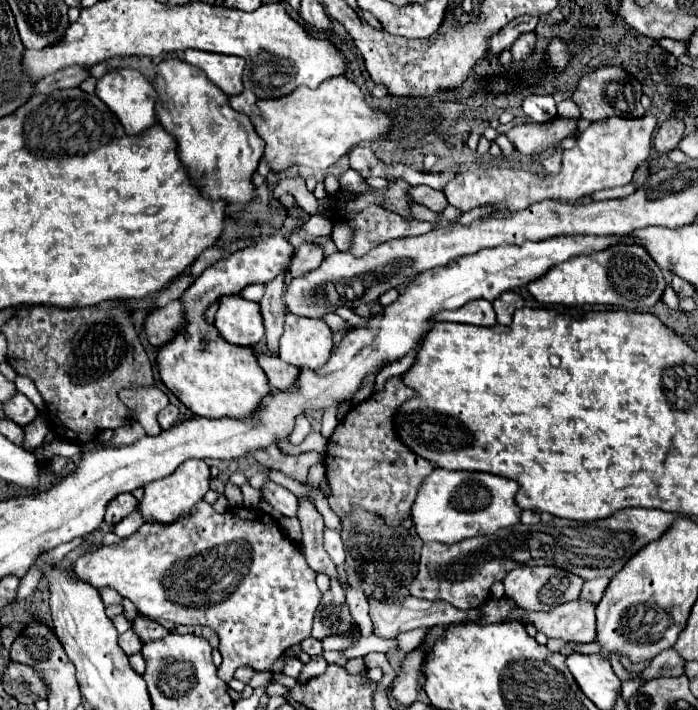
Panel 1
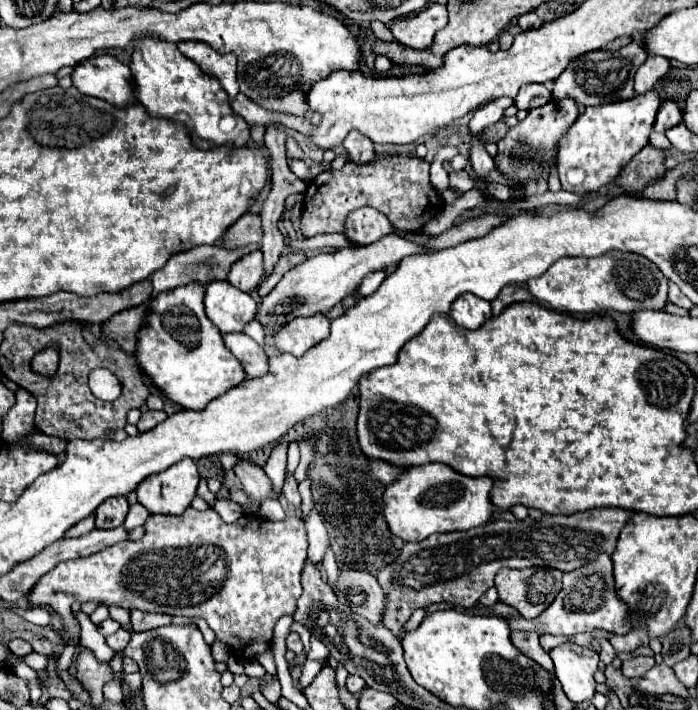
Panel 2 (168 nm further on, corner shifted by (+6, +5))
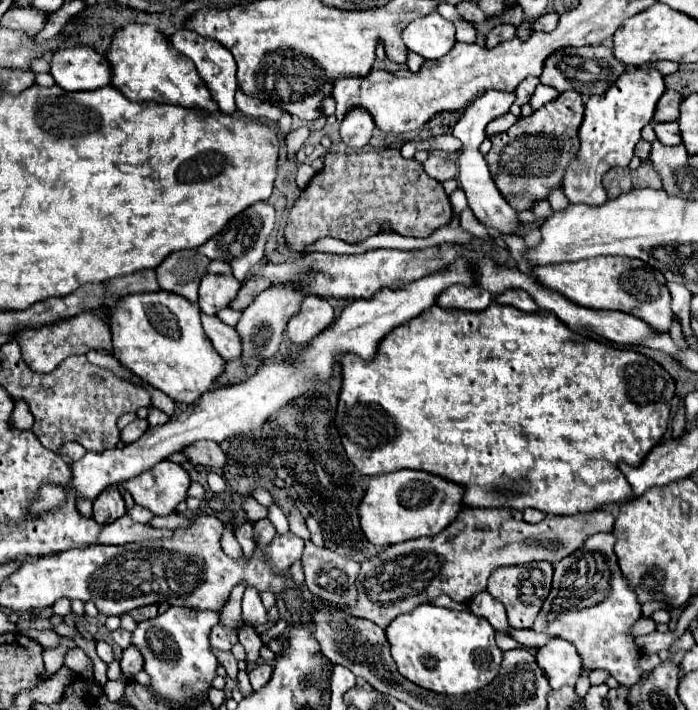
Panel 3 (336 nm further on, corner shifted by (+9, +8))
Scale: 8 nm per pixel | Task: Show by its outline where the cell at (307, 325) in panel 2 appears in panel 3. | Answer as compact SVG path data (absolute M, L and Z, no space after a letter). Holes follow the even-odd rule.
M307 296L301 304L299 314L295 314L287 324L287 336L293 344L307 344L323 328L333 322L333 308L325 298Z

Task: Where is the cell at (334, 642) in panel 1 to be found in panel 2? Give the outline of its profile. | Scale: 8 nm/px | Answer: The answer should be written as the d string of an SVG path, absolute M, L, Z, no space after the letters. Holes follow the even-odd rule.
M310 637L310 651L308 651L306 659L318 661L324 667L328 663L328 649L326 649L326 645L322 645L322 641L318 641L316 637Z

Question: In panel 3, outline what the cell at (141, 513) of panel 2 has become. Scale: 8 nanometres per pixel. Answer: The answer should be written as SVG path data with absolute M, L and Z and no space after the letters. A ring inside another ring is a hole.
M135 504L131 510L127 510L127 516L129 516L133 522L145 522L145 524L153 518L153 514L151 514L147 508L139 506L139 504Z

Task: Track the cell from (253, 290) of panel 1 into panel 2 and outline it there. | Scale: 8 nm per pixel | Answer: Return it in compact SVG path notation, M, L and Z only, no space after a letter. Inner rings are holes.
M252 251L250 255L244 255L230 267L228 279L234 287L252 293L254 287L258 287L260 279L264 277L264 261L262 261L262 251Z

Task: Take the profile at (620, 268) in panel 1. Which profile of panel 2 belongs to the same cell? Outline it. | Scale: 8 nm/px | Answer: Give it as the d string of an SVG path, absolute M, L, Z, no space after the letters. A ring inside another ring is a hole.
M610 251L602 257L564 257L558 259L544 275L530 279L530 293L538 301L546 301L554 311L566 313L596 313L614 309L620 313L636 313L644 309L664 309L668 303L668 281L658 273L658 267L636 253Z

